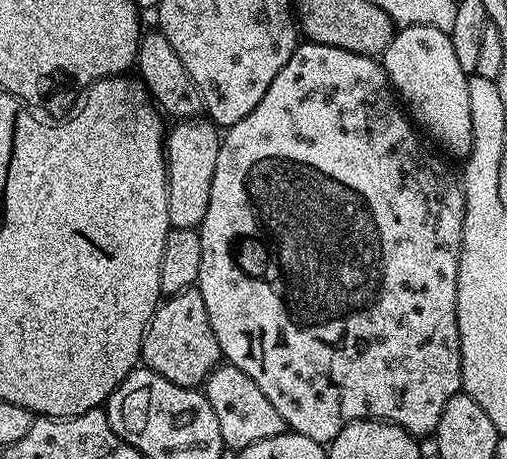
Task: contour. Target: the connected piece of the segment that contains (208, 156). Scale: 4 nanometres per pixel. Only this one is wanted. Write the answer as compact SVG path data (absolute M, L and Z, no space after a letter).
M203 117L185 118L167 131L164 140L164 163L168 165L168 225L173 230L200 227L206 216L206 204L210 204L210 184L214 184L214 168L218 164L221 131L211 121Z

